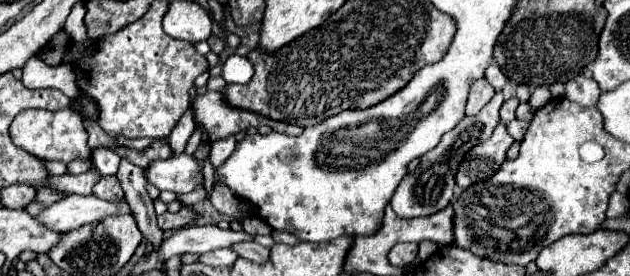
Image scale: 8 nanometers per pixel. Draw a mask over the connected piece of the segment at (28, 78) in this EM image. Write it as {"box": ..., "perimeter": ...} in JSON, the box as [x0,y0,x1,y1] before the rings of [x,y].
{"box":[22,57,80,99],"perimeter":[[[30,57],[22,67],[22,83],[28,89],[60,89],[70,99],[78,97],[80,93],[80,89],[76,89],[72,65],[62,63],[58,67],[50,67],[38,57]]]}

